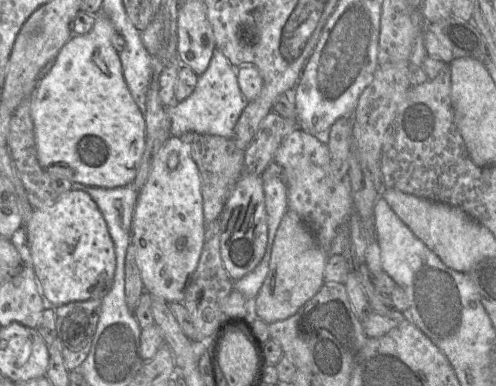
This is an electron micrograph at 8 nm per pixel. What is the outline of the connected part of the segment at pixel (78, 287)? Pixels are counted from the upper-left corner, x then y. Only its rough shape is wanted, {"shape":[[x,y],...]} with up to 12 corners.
{"shape":[[88,193],[25,223],[28,262],[58,307],[102,299],[116,256]]}

